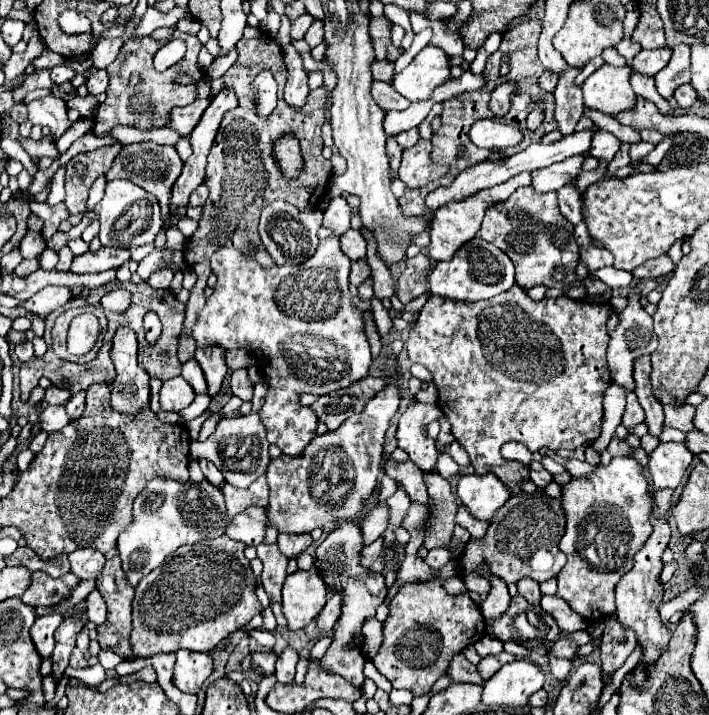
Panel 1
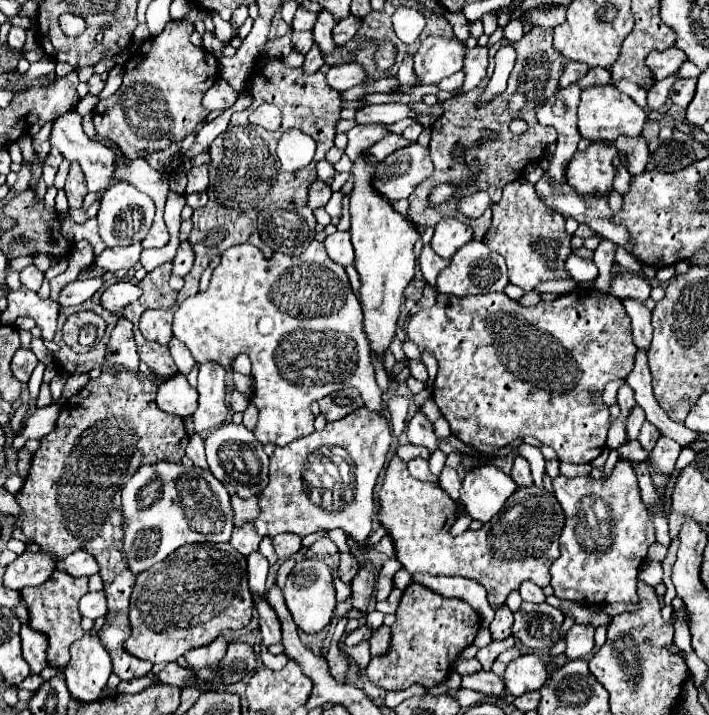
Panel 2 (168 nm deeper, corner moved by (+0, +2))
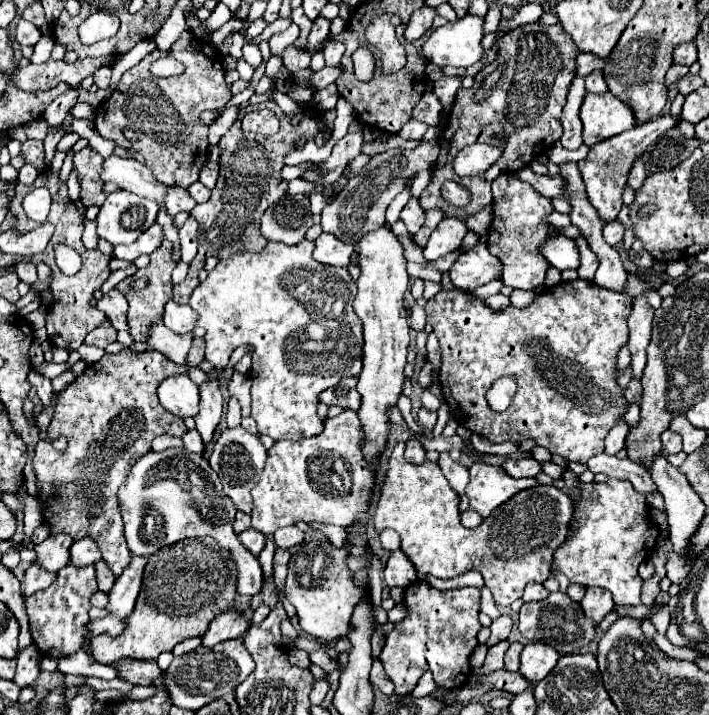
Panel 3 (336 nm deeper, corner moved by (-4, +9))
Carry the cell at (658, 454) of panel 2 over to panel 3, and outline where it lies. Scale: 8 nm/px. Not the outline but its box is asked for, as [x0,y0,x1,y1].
[661,430,681,454]

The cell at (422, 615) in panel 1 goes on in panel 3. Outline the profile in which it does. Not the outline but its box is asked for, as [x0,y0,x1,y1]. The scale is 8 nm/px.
[379,580,481,696]

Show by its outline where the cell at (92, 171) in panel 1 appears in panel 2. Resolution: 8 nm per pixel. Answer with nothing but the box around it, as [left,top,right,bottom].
[65,163,87,209]

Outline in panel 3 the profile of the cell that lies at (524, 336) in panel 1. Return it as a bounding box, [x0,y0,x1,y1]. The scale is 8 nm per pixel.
[425,280,631,464]

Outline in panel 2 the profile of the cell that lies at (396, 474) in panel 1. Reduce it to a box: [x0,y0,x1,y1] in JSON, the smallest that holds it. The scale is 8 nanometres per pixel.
[379,457,565,605]

